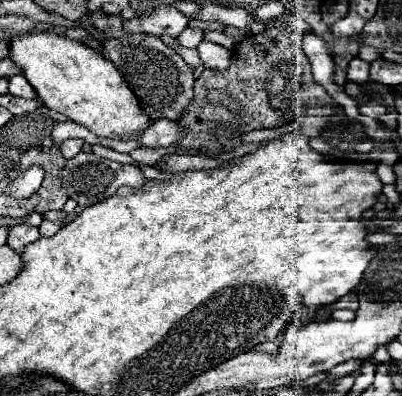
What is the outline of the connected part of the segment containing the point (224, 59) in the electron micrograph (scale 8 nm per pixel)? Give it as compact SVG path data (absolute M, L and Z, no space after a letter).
M201 41L197 51L199 51L199 57L201 57L205 67L223 71L223 69L229 69L229 65L231 65L231 53L225 47L221 47L221 45Z

